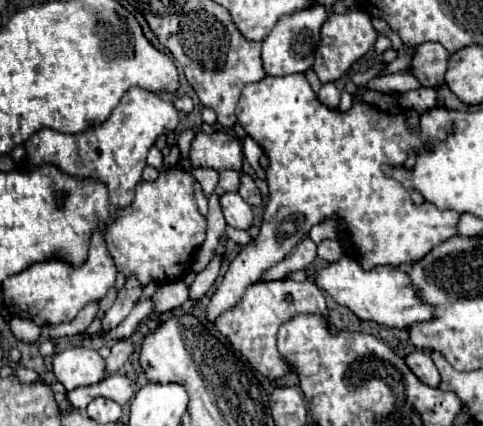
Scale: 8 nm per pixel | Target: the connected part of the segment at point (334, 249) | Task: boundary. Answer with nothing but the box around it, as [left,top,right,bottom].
[318,240,344,262]

